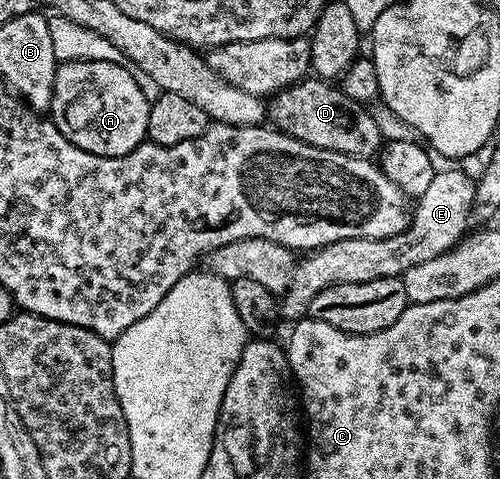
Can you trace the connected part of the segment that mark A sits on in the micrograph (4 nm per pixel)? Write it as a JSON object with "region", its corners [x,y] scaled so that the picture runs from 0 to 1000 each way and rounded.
{"region":[[[152,123],[116,138],[102,246],[118,278],[158,303],[158,311],[174,311],[192,324],[238,328],[292,296],[302,207],[274,175],[276,159],[250,140],[240,140],[226,123]]]}

